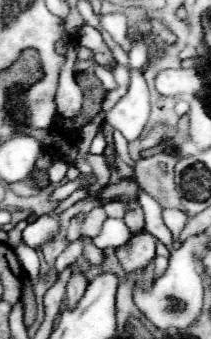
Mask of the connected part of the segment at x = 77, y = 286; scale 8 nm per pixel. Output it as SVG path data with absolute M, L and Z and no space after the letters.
M72 266L72 280L68 282L68 288L66 288L66 308L68 310L74 310L78 300L82 298L86 290L86 278L84 278L84 272L80 270L80 266Z

